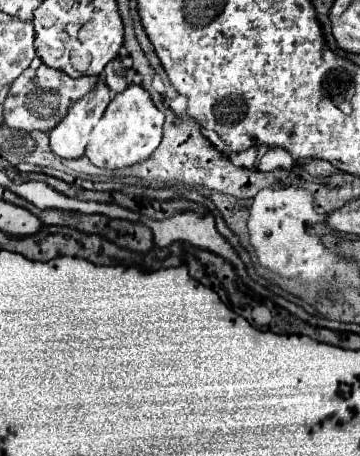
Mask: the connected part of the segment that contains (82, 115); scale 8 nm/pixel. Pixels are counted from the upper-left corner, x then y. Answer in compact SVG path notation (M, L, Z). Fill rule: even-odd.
M99 78L95 90L79 98L79 102L73 102L67 108L67 116L63 118L63 122L59 122L59 126L55 126L55 130L49 132L51 150L59 158L81 158L85 154L83 130L91 128L101 118L111 98L111 90L107 90L107 86L103 86L103 78Z

